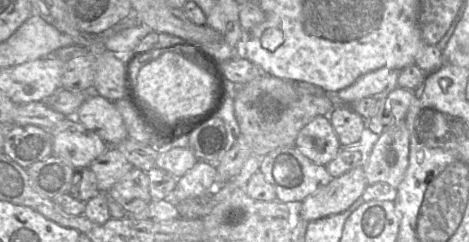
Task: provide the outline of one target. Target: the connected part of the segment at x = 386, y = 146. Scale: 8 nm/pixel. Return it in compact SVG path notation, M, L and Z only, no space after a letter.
M406 119L384 132L363 161L368 185L387 183L398 189L409 165L410 134Z

